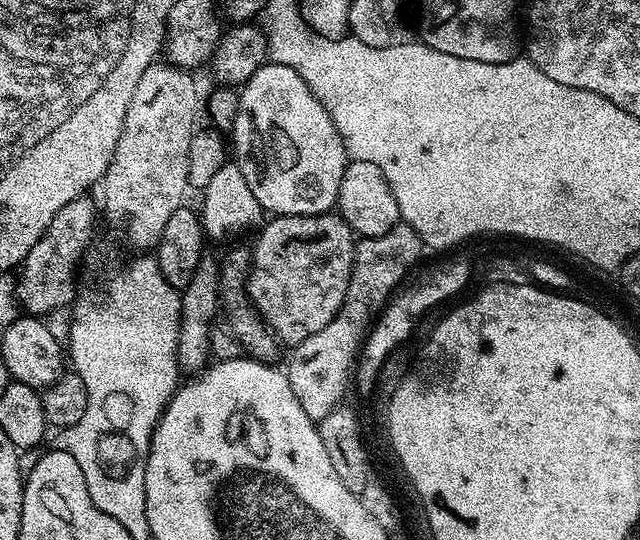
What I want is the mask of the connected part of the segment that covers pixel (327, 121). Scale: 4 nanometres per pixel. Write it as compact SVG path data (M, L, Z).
M268 61L238 91L238 106L229 134L235 140L234 161L264 211L275 216L328 213L336 205L339 185L349 163L349 155L340 127L323 107L323 99L290 64Z

